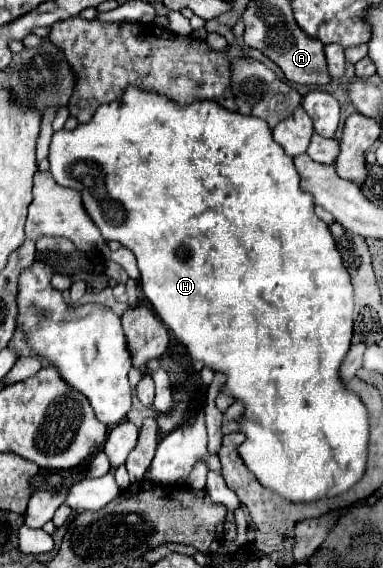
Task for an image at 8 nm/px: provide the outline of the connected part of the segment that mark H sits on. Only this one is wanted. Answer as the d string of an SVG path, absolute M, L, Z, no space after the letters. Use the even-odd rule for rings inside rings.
M129 87L123 93L121 105L117 101L101 105L89 123L77 125L75 129L61 129L53 135L49 149L51 175L61 187L69 187L81 193L83 207L91 221L99 227L105 241L115 239L137 257L141 271L141 289L161 321L175 333L175 337L187 347L189 355L195 361L203 361L227 375L227 383L221 391L233 395L235 399L245 401L241 433L247 435L245 443L239 445L239 455L245 465L257 475L261 485L273 489L275 493L289 497L293 503L309 503L319 497L337 497L351 489L359 477L363 477L367 463L367 409L347 391L339 379L339 363L349 351L351 333L353 333L353 287L349 273L343 267L343 259L335 247L329 227L313 213L313 197L299 187L299 173L293 165L293 159L285 155L283 147L271 137L267 123L257 117L247 117L231 113L215 101L195 101L191 105L179 107L175 101L159 95L155 91L145 91L139 87ZM179 251L185 251L185 259L179 257Z

